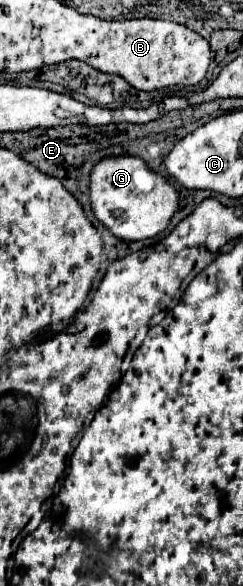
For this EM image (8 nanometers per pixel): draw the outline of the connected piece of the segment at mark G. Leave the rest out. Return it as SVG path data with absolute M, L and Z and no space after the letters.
M109 156L95 164L93 172L89 174L89 200L93 216L119 240L123 242L139 242L157 236L163 232L171 220L171 216L177 210L179 194L177 188L169 184L167 176L153 172L141 158L135 156Z

